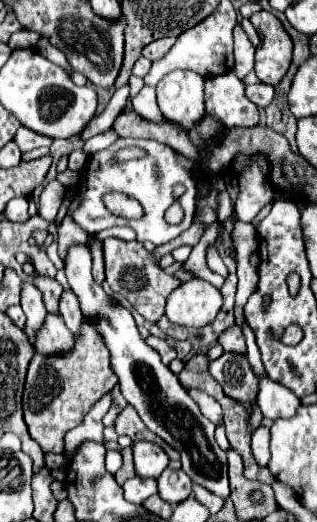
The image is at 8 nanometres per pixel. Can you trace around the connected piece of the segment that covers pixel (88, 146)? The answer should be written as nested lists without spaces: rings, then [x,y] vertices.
[[[113,128],[107,130],[107,132],[101,132],[101,134],[97,134],[97,136],[93,136],[93,138],[89,138],[85,142],[85,154],[91,156],[95,152],[101,152],[101,150],[109,148],[115,140],[119,140],[119,136],[117,136],[117,132]]]

